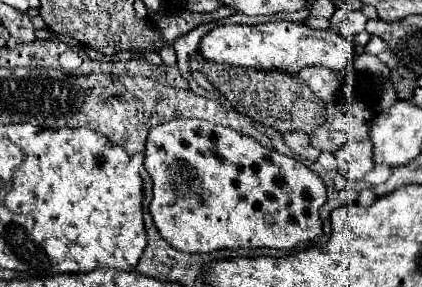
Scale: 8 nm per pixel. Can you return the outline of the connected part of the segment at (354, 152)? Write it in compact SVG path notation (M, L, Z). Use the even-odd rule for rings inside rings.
M353 140L347 142L343 148L335 152L337 160L337 172L351 178L351 180L361 180L375 164L371 160L371 140Z

